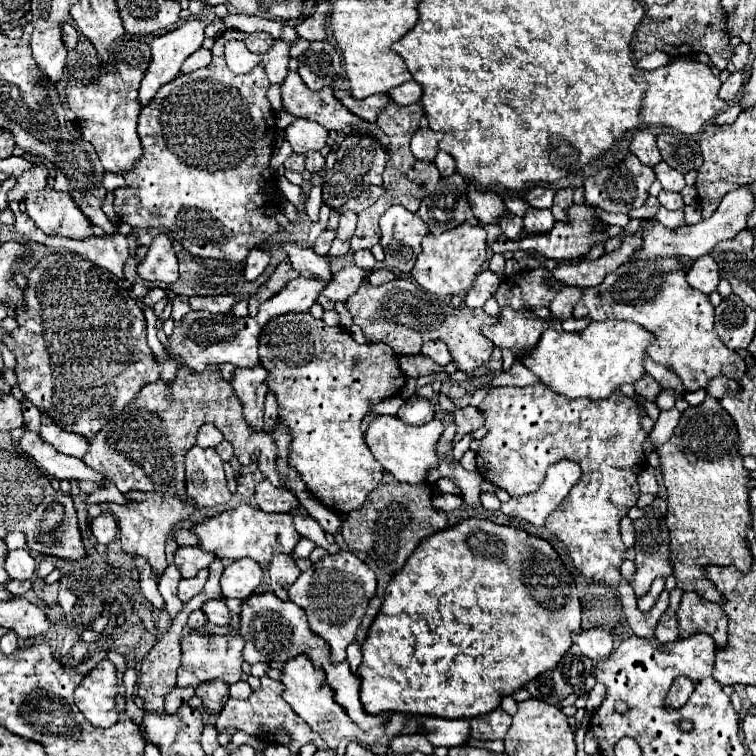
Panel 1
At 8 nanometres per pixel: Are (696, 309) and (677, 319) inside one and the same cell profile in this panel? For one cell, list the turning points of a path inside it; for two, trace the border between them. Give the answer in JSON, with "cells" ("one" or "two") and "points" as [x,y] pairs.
{"cells":"one","points":[[684,308]]}

